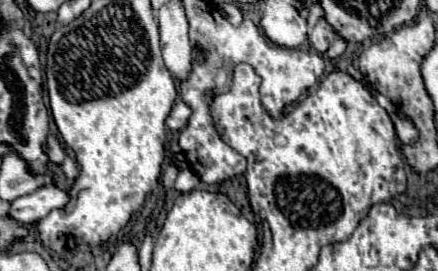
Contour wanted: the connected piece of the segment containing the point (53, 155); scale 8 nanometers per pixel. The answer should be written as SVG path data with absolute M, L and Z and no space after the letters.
M48 135L48 157L50 157L50 161L54 161L58 165L66 157L66 153L64 153L64 149L62 149L62 145L60 145L60 141L58 141L56 135Z

